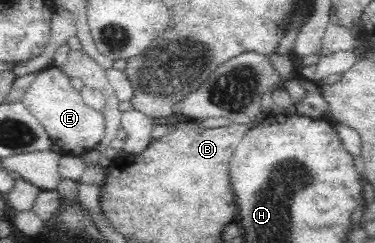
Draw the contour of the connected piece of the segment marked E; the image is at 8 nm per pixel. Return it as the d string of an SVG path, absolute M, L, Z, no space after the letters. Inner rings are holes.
M51 65L44 68L36 73L35 80L21 101L39 118L53 144L62 150L62 154L78 156L98 146L106 132L106 119L103 111L86 104L81 91L70 83L70 79L59 67Z

